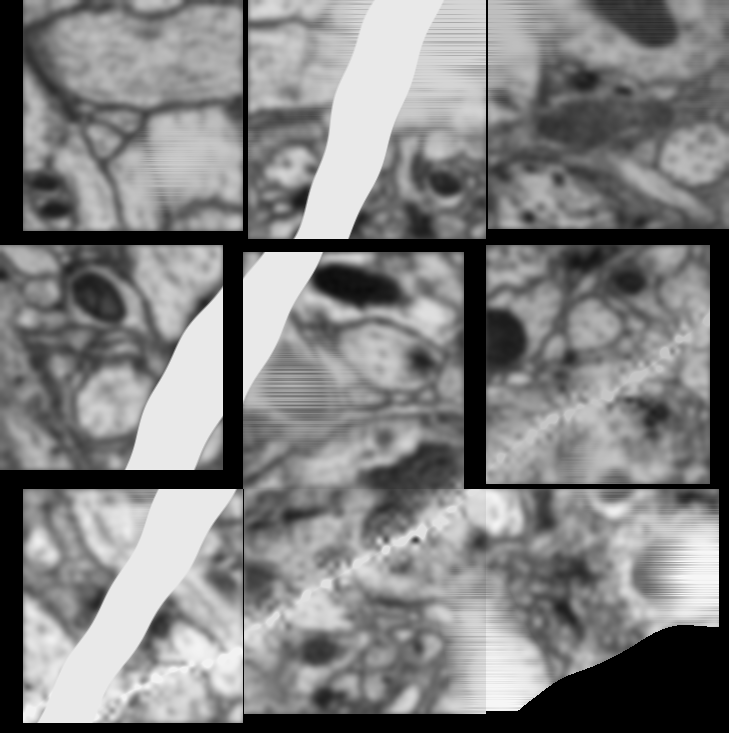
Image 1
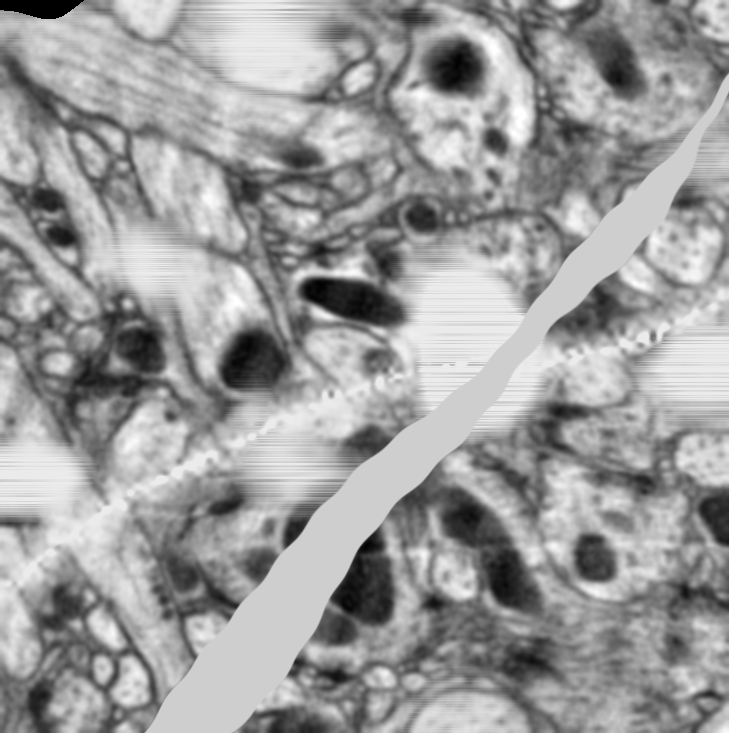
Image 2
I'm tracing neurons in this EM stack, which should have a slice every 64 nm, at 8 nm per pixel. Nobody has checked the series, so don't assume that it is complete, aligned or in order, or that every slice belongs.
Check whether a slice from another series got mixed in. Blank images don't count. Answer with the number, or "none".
none

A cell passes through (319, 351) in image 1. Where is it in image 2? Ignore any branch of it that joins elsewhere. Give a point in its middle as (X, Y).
(300, 369)

